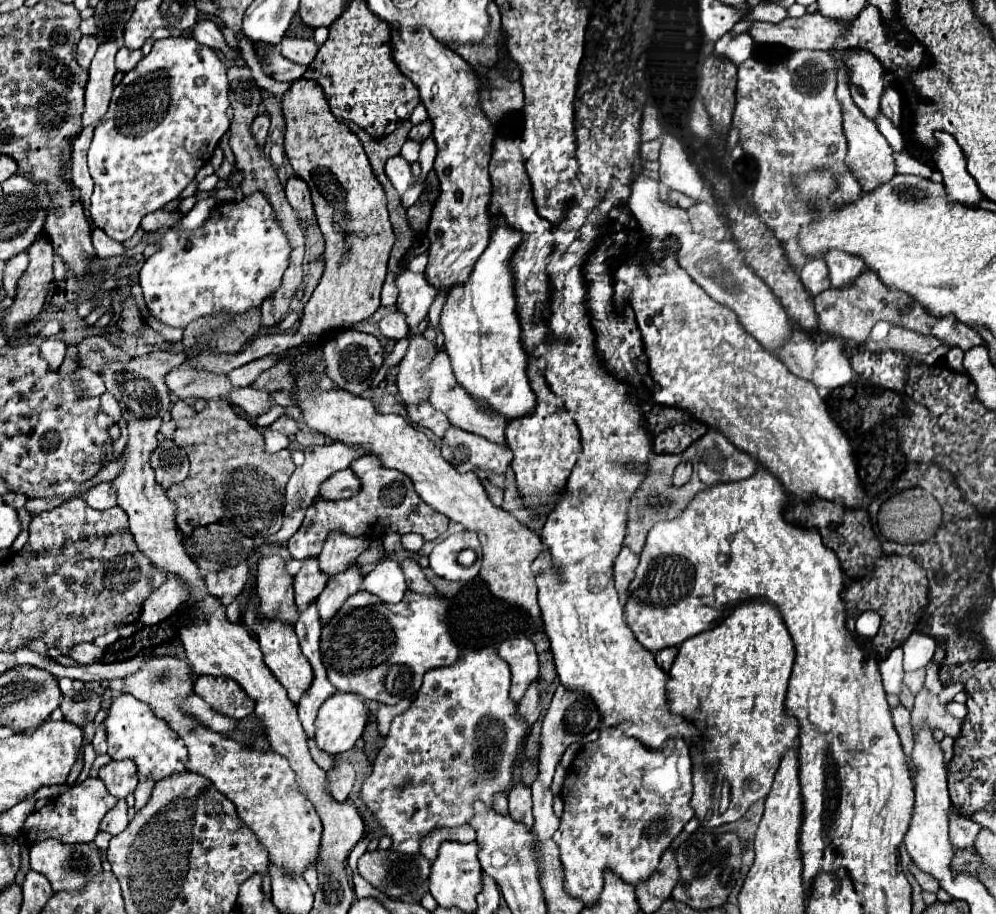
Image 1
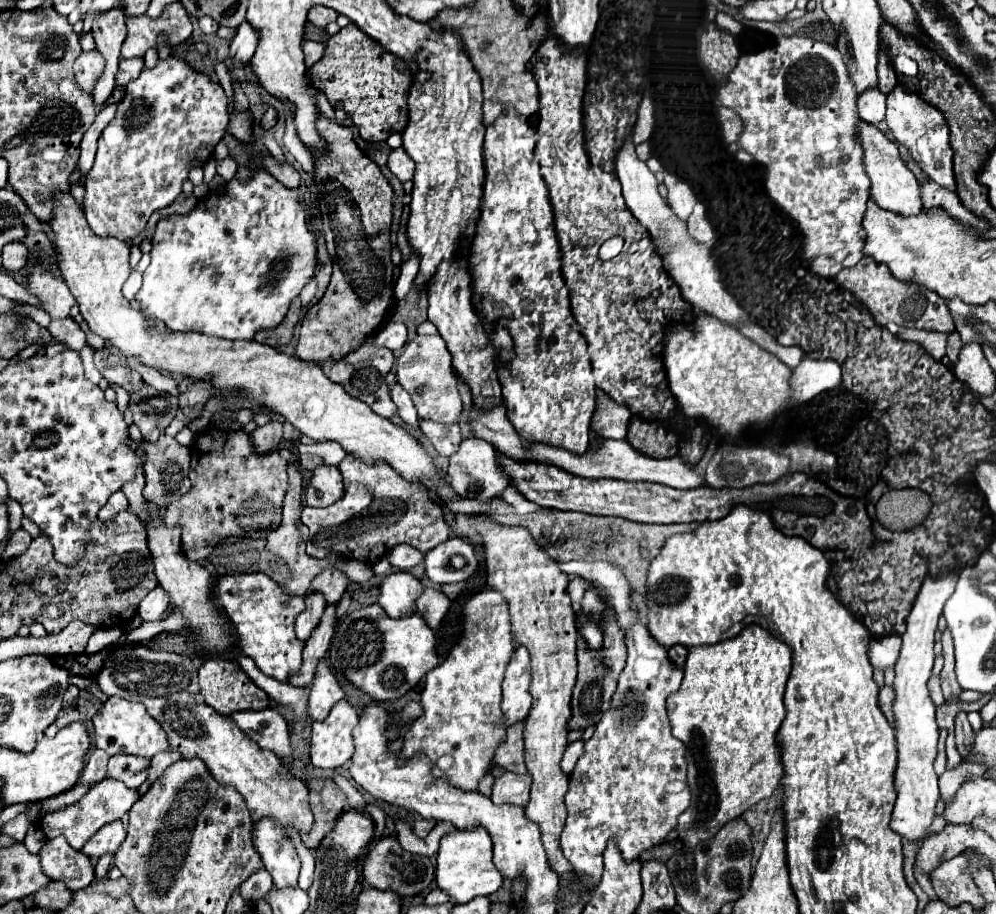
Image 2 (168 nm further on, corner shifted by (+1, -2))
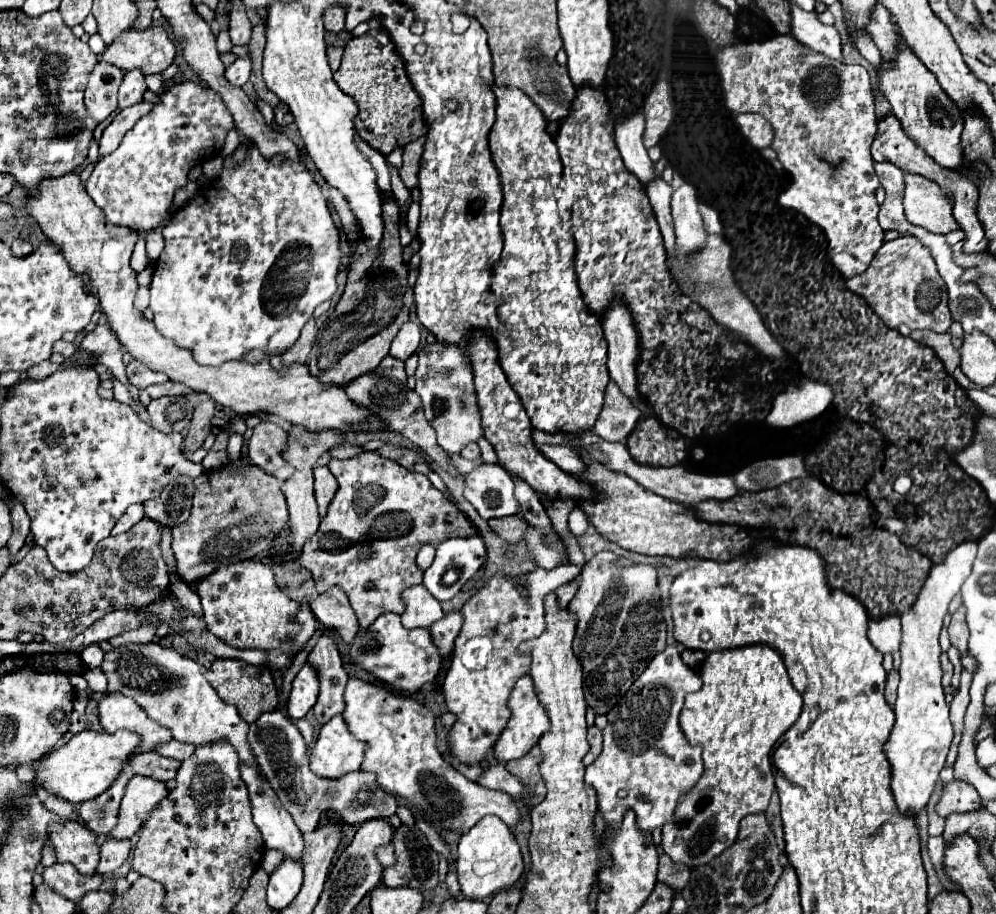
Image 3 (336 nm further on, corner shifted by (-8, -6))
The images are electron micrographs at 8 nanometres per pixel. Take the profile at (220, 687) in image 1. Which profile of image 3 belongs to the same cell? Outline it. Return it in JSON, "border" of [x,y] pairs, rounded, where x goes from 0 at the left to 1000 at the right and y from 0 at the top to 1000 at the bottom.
{"border":[[[216,721],[208,734],[208,745],[214,749],[218,760],[222,760],[222,765],[238,774],[242,787],[246,787],[248,791],[258,789],[258,784],[266,778],[276,778],[280,771],[272,734],[266,728],[256,730],[240,721]]]}

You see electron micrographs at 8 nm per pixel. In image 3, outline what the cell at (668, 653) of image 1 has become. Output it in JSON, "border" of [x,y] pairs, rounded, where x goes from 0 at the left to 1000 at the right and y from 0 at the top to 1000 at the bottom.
{"border":[[[688,710],[684,717],[686,717],[686,723],[688,723],[688,725],[698,734],[702,734],[702,732],[704,732],[706,721],[710,719],[710,714],[708,712],[696,712],[696,710]]]}

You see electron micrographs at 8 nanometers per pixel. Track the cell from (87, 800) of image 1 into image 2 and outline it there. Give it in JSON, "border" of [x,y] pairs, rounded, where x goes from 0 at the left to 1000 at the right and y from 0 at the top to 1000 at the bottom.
{"border":[[[106,852],[106,854],[100,854],[100,859],[92,861],[76,881],[72,883],[66,883],[62,887],[56,887],[56,889],[50,889],[46,894],[42,894],[38,898],[42,911],[48,916],[48,918],[54,918],[58,914],[64,914],[68,918],[68,922],[74,927],[74,929],[82,929],[84,922],[104,903],[112,900],[112,898],[118,898],[122,896],[124,889],[131,887],[131,883],[137,879],[137,874],[141,874],[141,868],[139,863],[131,863],[127,861],[124,857],[120,854],[114,854],[114,852]]]}

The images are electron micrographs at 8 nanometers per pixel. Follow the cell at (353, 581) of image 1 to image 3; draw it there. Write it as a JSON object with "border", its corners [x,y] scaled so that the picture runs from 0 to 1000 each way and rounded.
{"border":[[[306,725],[294,743],[294,752],[292,752],[290,769],[288,769],[290,784],[304,784],[316,771],[318,758],[320,758],[318,734],[314,728]]]}

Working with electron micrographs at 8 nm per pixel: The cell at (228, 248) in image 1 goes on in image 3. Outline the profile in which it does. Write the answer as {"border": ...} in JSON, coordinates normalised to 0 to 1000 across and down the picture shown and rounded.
{"border":[[[250,159],[250,170],[242,181],[234,181],[230,174],[226,176],[224,189],[212,200],[214,205],[206,205],[202,207],[186,226],[182,226],[164,248],[164,259],[166,259],[166,272],[162,277],[162,281],[156,286],[156,299],[154,299],[154,307],[150,312],[152,318],[152,340],[154,340],[154,353],[158,358],[158,362],[176,373],[180,380],[184,382],[192,382],[196,393],[202,399],[222,399],[224,395],[230,393],[248,393],[248,395],[260,395],[266,388],[274,388],[274,386],[282,386],[286,382],[290,382],[304,356],[308,353],[308,349],[312,349],[314,338],[332,327],[338,310],[336,310],[336,301],[340,296],[340,288],[342,288],[342,275],[340,275],[340,253],[332,240],[332,233],[328,229],[328,218],[324,216],[320,202],[316,200],[316,196],[312,194],[312,189],[306,185],[306,181],[302,178],[292,178],[292,176],[284,176],[284,172],[274,172],[274,174],[266,174],[264,170],[258,167],[258,163],[254,159]]]}

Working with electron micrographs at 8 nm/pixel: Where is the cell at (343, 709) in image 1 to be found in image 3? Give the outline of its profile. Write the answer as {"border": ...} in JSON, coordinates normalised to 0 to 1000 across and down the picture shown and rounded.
{"border":[[[342,782],[330,787],[312,819],[312,844],[320,850],[340,852],[358,844],[364,835],[366,813],[350,802],[348,789]]]}

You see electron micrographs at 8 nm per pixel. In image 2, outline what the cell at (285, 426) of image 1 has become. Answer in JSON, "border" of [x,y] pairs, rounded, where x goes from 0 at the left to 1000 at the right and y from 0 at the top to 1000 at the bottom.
{"border":[[[271,461],[263,467],[257,467],[251,474],[251,480],[253,480],[253,487],[255,487],[257,496],[261,496],[261,498],[271,496],[271,493],[279,491],[281,485],[283,485],[283,463]]]}

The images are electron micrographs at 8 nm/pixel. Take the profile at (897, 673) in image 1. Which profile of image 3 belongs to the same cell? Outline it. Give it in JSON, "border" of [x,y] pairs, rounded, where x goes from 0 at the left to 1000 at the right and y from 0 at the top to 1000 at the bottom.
{"border":[[[893,673],[883,679],[872,679],[872,701],[885,717],[897,717],[905,710],[905,682],[901,673]]]}

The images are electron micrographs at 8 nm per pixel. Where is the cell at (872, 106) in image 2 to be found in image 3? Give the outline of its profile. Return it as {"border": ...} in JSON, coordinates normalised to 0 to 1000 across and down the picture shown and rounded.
{"border":[[[864,38],[864,43],[860,43],[860,45],[862,45],[862,47],[860,47],[860,56],[862,56],[879,75],[883,75],[885,58],[883,58],[883,54],[877,49],[877,43],[870,40],[870,38]]]}

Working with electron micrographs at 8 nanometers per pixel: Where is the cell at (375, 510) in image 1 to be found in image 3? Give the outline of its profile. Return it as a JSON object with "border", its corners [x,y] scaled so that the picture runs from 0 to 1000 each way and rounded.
{"border":[[[364,493],[352,502],[332,502],[330,513],[340,528],[340,537],[332,548],[328,563],[322,568],[322,577],[314,590],[316,596],[306,596],[300,614],[312,625],[320,649],[340,640],[348,649],[360,684],[370,686],[385,671],[405,671],[403,647],[423,638],[425,631],[425,627],[417,623],[417,607],[425,596],[439,598],[447,590],[471,588],[479,583],[479,579],[427,520],[413,518],[401,507],[383,500],[379,493]]]}

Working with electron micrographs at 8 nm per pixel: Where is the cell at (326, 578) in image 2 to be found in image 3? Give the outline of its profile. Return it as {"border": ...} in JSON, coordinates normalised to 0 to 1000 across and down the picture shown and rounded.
{"border":[[[330,644],[322,649],[314,660],[312,660],[314,671],[318,673],[320,682],[326,686],[336,686],[346,704],[352,704],[354,697],[360,690],[358,675],[354,671],[354,664],[350,662],[350,655],[346,653],[344,644]]]}

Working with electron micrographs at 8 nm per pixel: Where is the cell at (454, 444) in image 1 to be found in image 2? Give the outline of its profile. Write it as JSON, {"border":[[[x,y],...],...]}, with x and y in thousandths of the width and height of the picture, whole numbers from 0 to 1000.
{"border":[[[466,480],[462,485],[462,491],[452,500],[452,511],[450,511],[450,522],[454,535],[468,546],[480,546],[480,548],[492,548],[496,544],[504,544],[506,535],[512,531],[510,522],[504,518],[498,504],[498,493],[496,489],[486,482],[486,480]]]}

